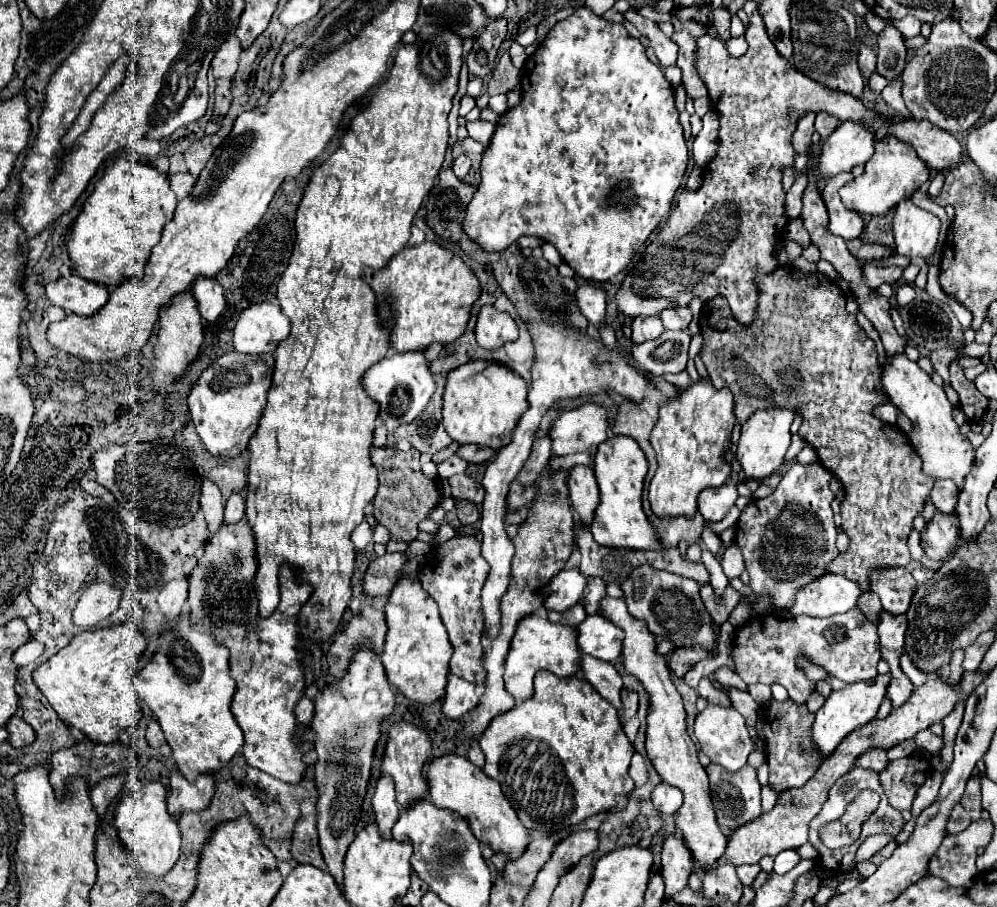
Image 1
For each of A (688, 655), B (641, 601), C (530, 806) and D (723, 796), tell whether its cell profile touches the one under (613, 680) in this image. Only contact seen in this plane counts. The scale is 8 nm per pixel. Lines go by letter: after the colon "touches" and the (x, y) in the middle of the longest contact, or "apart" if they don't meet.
A: apart
B: apart
C: touches (600, 694)
D: apart

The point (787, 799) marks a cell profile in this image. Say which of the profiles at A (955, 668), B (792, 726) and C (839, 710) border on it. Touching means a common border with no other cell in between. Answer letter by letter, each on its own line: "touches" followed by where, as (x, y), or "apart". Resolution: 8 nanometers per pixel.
A: touches (956, 683)
B: touches (805, 783)
C: touches (847, 735)

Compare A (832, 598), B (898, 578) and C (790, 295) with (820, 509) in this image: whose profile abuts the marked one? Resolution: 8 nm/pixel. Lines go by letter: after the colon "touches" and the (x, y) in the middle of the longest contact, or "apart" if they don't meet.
A: touches (804, 585)
B: apart
C: touches (825, 468)

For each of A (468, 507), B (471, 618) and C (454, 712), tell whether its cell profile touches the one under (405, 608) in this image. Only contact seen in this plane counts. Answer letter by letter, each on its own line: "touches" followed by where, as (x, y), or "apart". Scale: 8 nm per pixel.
A: apart
B: touches (440, 619)
C: touches (445, 687)

